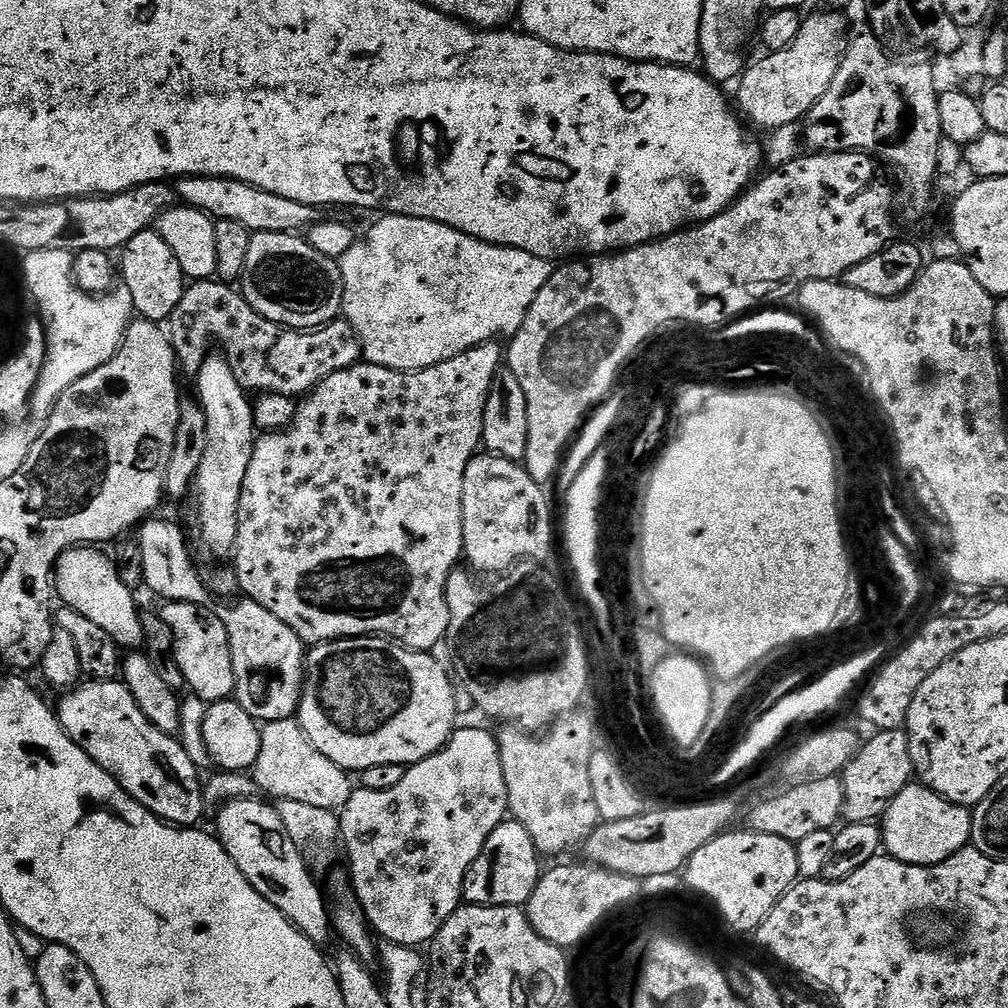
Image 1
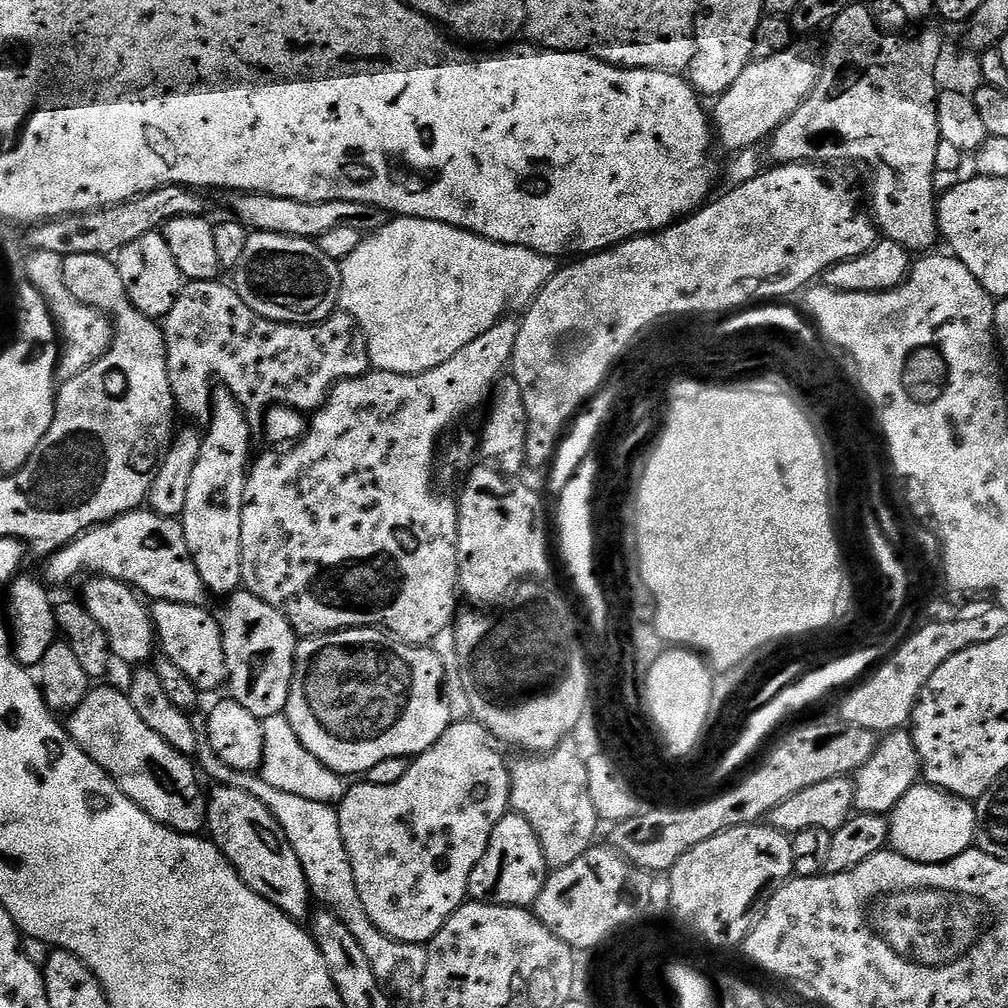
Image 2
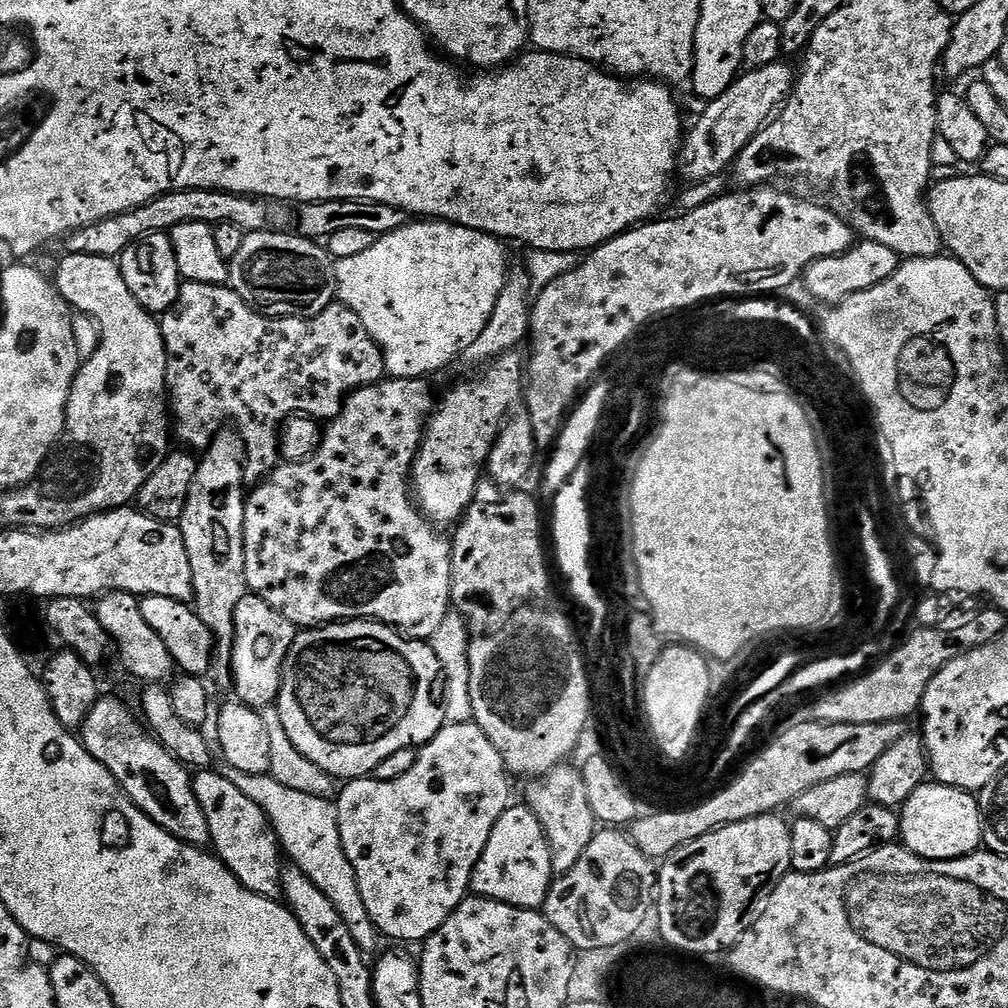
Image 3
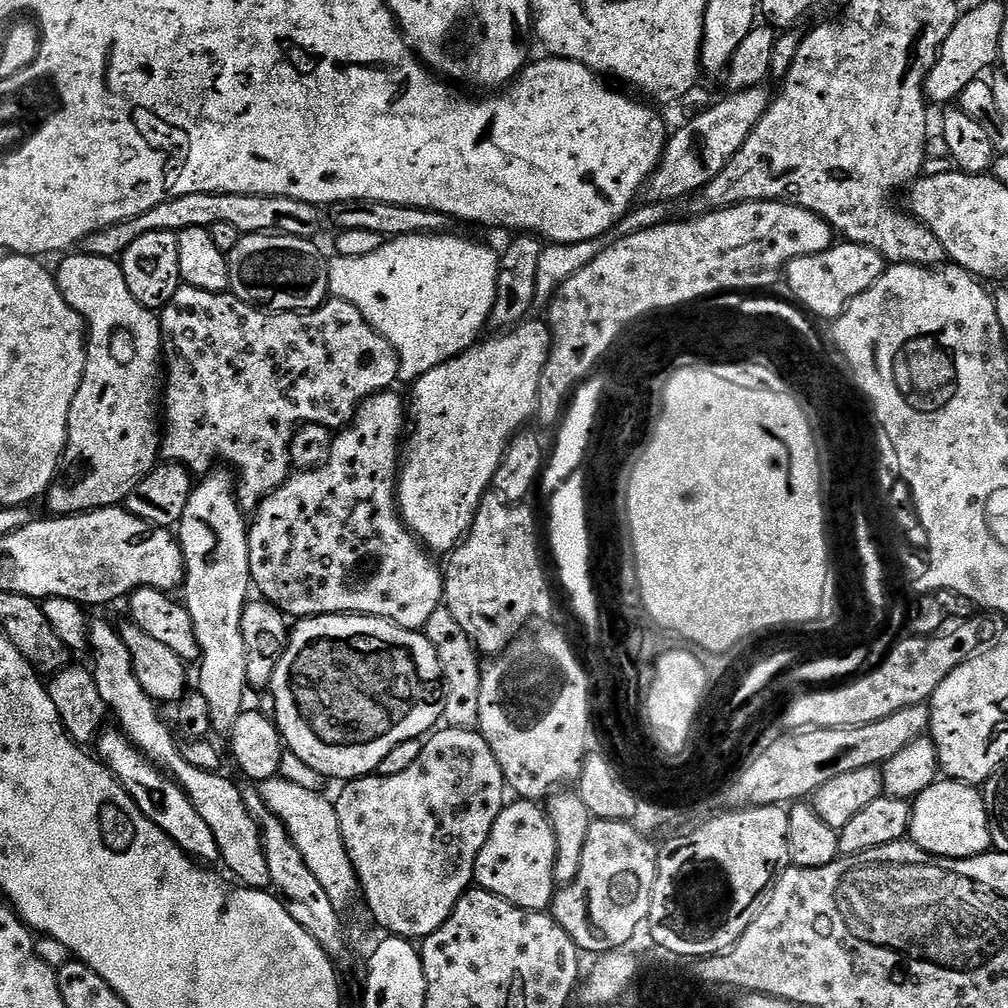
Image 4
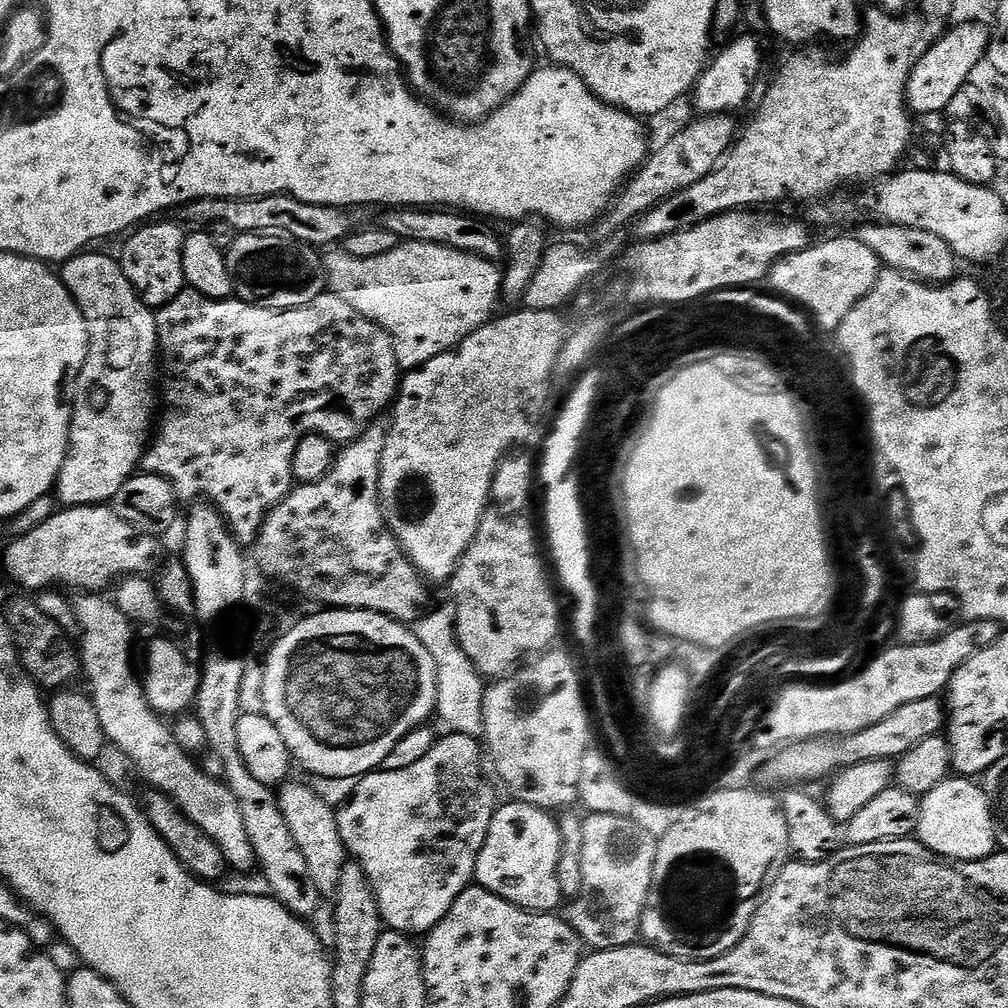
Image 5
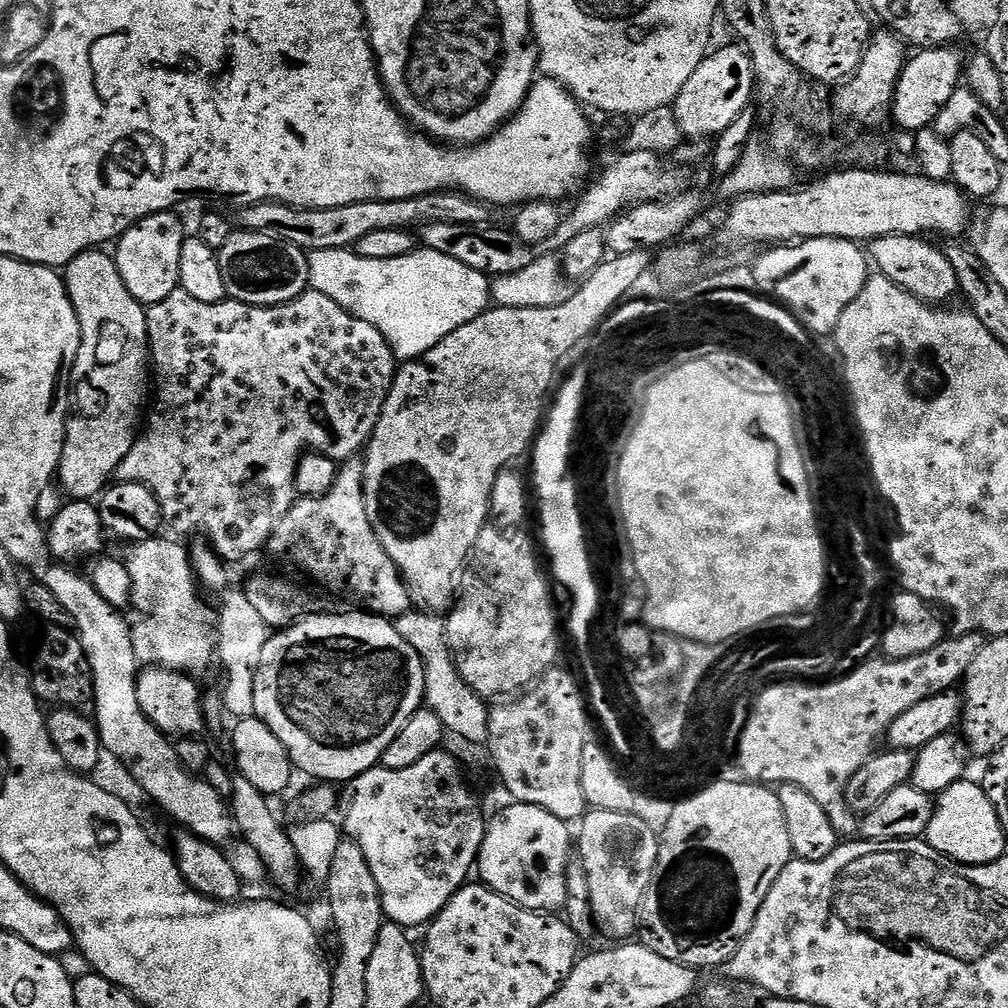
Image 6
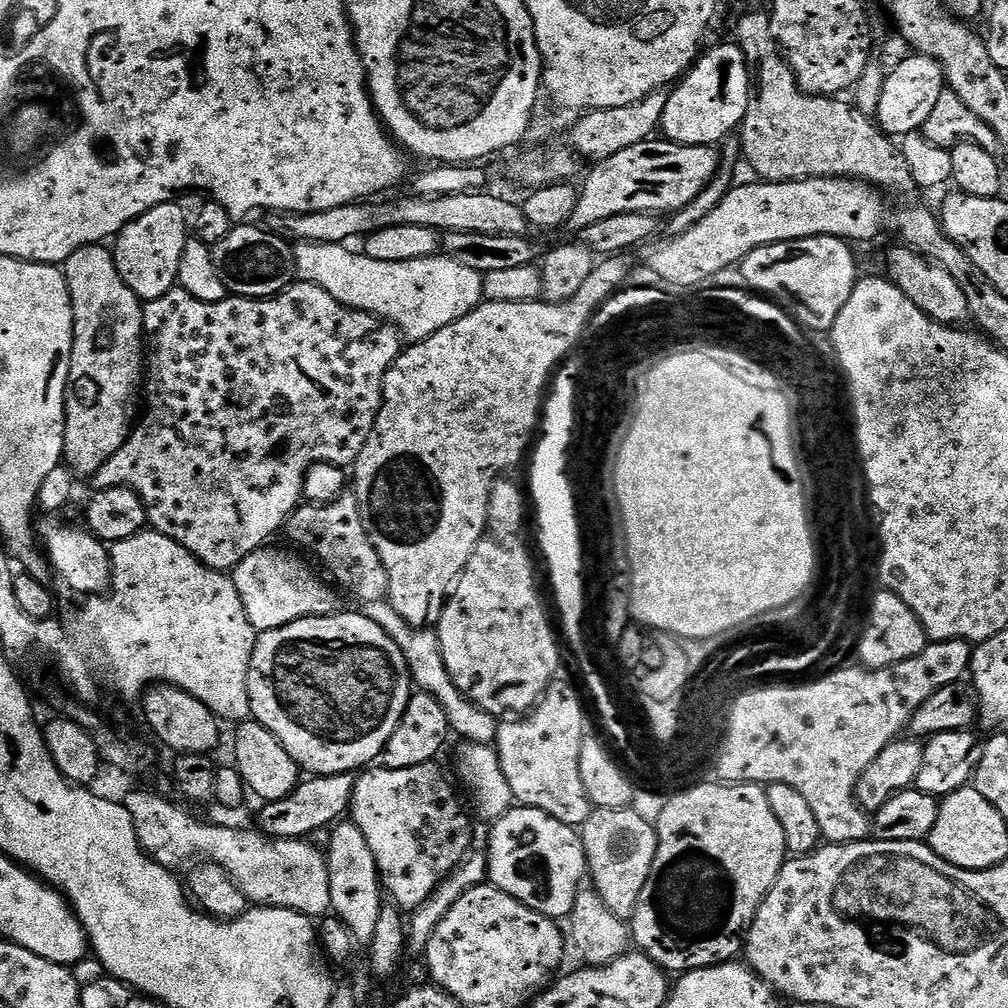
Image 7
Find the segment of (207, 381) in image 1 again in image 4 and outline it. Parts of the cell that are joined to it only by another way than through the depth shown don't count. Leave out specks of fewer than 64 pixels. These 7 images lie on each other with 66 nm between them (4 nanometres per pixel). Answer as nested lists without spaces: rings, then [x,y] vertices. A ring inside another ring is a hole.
[[[216,470],[205,475],[201,479],[204,481],[193,487],[178,525],[178,539],[185,560],[182,603],[194,622],[194,634],[198,634],[200,647],[198,690],[202,698],[206,698],[206,710],[210,712],[212,732],[228,734],[231,733],[234,722],[238,720],[241,712],[245,711],[244,692],[249,691],[246,678],[246,638],[242,638],[242,614],[250,602],[248,591],[251,593],[254,585],[250,574],[246,516],[236,501],[233,477],[220,471]]]

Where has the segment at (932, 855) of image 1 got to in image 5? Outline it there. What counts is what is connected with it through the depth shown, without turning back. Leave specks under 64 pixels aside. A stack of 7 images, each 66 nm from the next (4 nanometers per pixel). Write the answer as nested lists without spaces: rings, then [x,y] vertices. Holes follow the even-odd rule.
[[[953,775],[919,797],[920,813],[915,835],[933,857],[948,862],[984,860],[997,851],[996,827],[988,796],[975,779]]]

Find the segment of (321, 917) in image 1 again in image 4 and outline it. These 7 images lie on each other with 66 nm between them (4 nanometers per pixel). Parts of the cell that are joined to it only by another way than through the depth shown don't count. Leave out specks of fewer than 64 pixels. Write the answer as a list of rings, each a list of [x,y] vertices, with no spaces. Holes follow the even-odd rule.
[[[93,619],[88,629],[88,642],[91,651],[96,651],[96,665],[91,665],[90,671],[94,682],[98,682],[98,694],[102,696],[107,711],[116,715],[115,723],[120,731],[151,764],[171,776],[188,795],[194,810],[198,810],[206,826],[210,826],[214,842],[218,842],[223,867],[228,867],[243,887],[267,889],[270,885],[270,869],[266,867],[260,827],[246,810],[243,791],[239,787],[236,789],[224,774],[198,770],[190,766],[190,762],[186,762],[177,737],[167,723],[164,725],[160,721],[160,716],[156,713],[156,701],[151,700],[146,690],[142,690],[142,686],[138,686],[138,678],[132,669],[130,650],[126,650],[126,642],[122,642],[115,623],[112,625],[104,620]]]

